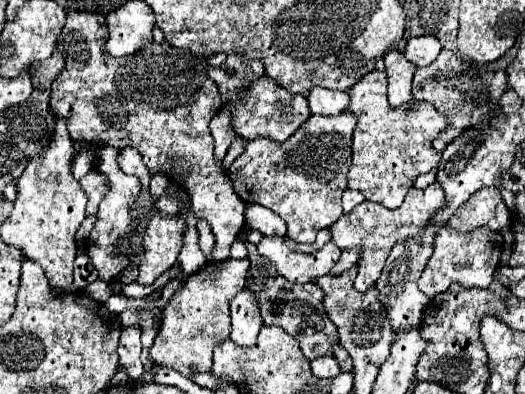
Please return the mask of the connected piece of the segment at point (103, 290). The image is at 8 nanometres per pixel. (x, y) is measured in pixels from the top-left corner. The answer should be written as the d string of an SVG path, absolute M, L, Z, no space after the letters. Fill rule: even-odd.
M97 280L97 282L93 282L93 284L89 284L89 286L85 288L85 294L91 296L93 300L97 300L97 302L105 302L105 300L113 294L113 290L109 288L107 282Z

